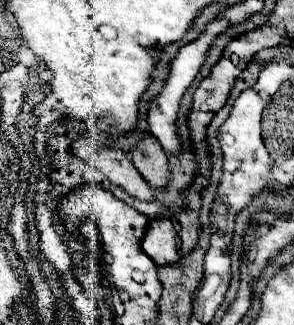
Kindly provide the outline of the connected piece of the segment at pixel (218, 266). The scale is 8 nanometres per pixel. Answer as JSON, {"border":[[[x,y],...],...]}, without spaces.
{"border":[[[206,251],[204,277],[210,277],[210,275],[222,277],[218,291],[222,291],[222,299],[224,299],[224,293],[226,293],[228,281],[230,281],[230,257],[224,255],[224,251]]]}

